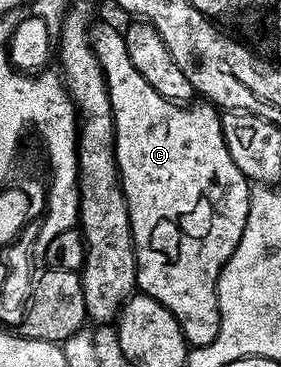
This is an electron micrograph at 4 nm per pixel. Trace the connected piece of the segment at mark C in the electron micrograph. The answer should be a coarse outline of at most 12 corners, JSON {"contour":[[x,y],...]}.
{"contour":[[90,32],[136,286],[193,349],[250,181],[215,104],[167,100],[124,33]]}

